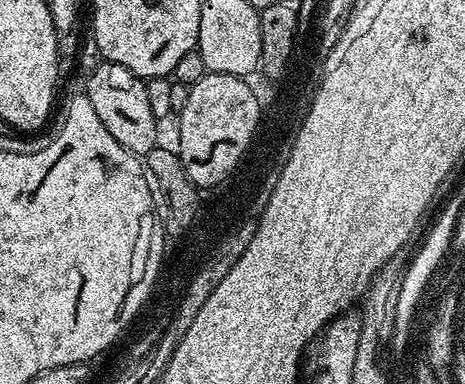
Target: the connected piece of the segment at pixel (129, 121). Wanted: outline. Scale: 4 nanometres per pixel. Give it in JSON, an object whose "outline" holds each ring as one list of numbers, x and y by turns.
{"outline":[[104,61,94,69,92,75,87,76,86,83,90,105,94,105,94,113,98,113,110,137,114,137,114,141,118,141,118,145,122,145,122,149,126,149,131,155,147,157,158,146,158,121,150,110,150,100,146,98,145,80,130,73,130,69,122,65]]}

